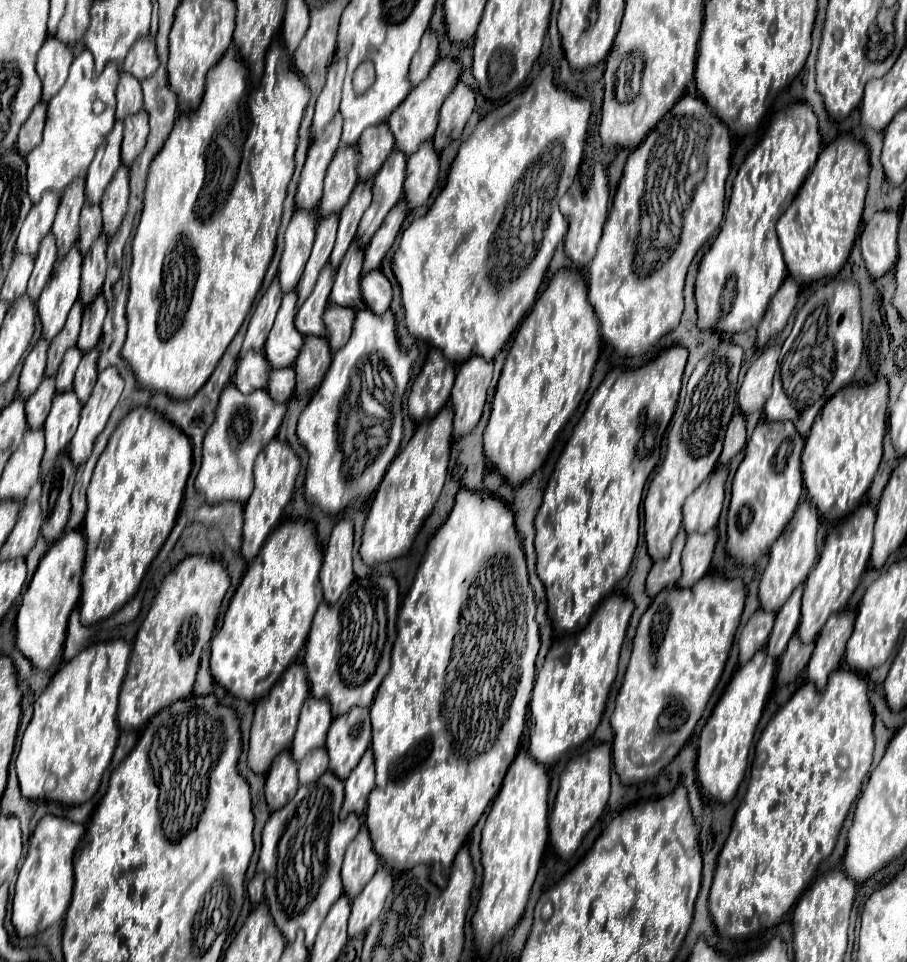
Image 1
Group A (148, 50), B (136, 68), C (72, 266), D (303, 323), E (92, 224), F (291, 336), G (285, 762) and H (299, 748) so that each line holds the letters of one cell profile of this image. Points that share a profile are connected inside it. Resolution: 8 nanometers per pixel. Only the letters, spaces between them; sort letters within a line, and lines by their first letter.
A B
C
D
E
F
G
H

